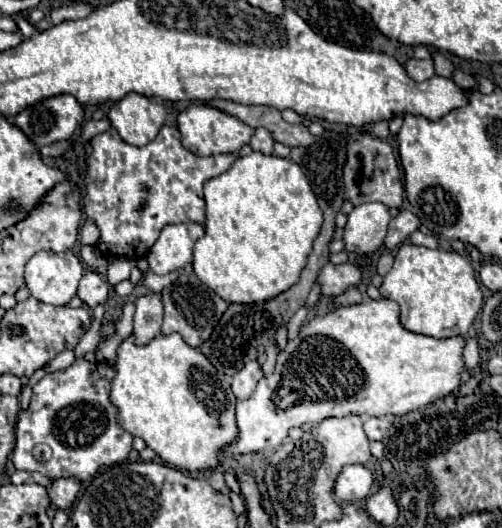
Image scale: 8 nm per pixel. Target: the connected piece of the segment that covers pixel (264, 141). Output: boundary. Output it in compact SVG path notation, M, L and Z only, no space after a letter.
M257 128L251 136L251 148L263 154L273 154L273 138L265 128Z

